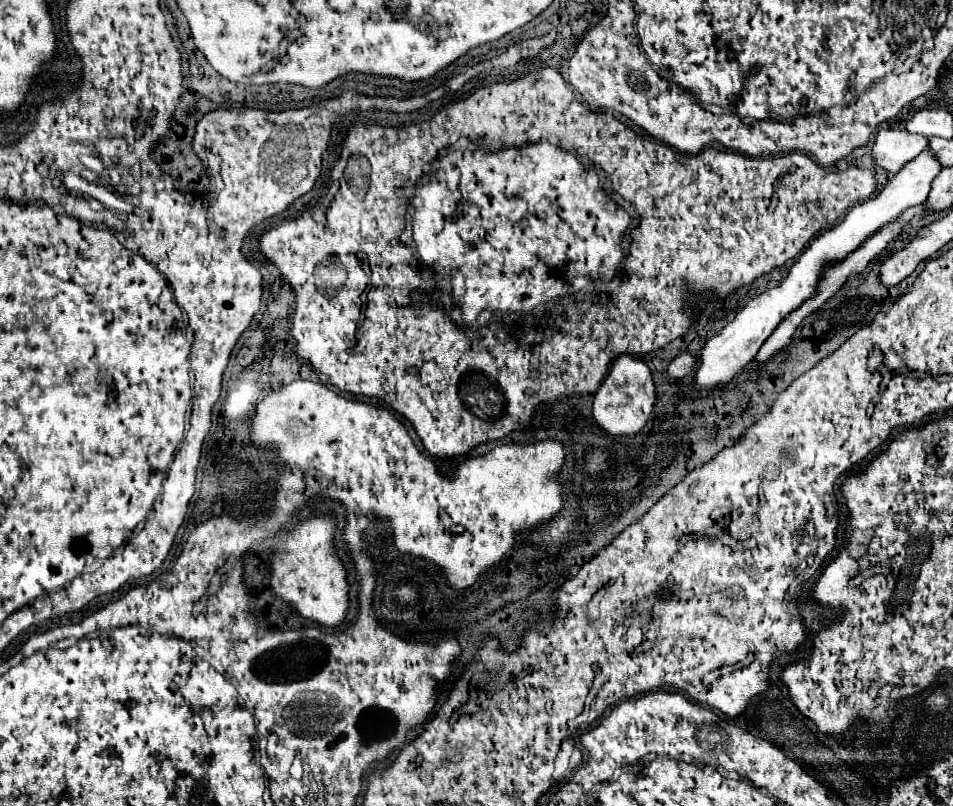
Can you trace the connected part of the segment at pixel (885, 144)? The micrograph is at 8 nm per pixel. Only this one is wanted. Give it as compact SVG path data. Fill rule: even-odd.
M879 129L873 143L875 163L891 173L897 173L909 159L915 159L929 141L925 135L913 135L899 129Z

